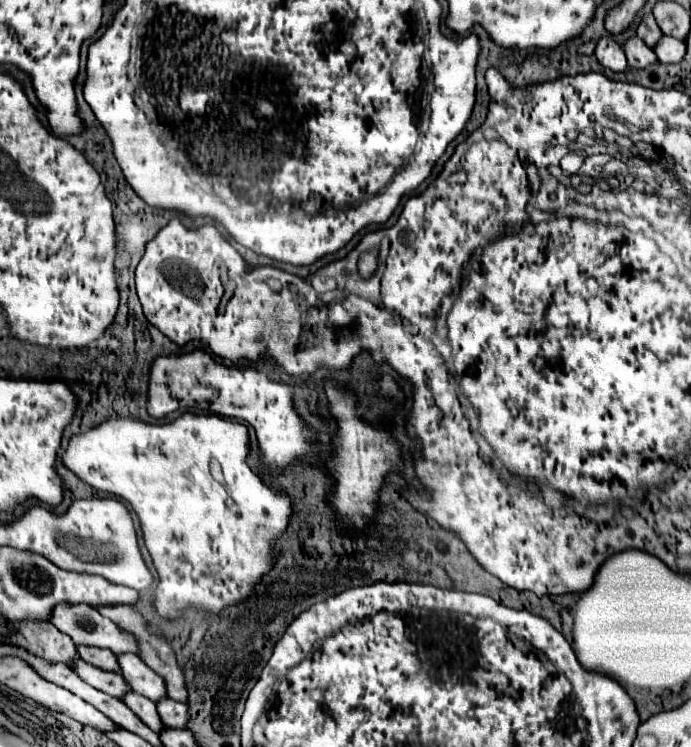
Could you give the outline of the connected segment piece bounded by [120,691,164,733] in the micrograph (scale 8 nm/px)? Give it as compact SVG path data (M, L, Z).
M128 691L128 693L124 693L122 697L120 697L120 701L122 703L126 703L126 707L128 709L132 709L140 719L142 719L142 723L146 723L152 731L162 731L162 721L158 719L158 713L156 713L156 705L150 701L150 699L146 699L146 697L142 697L142 695L138 695L138 693L134 693L134 691Z

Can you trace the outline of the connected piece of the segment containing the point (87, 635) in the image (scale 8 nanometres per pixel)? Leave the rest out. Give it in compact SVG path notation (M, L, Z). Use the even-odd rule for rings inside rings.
M60 603L52 609L50 623L72 637L76 645L94 645L94 647L106 647L112 653L136 653L136 639L132 635L126 635L124 631L118 631L110 619L102 617L94 607L86 603Z

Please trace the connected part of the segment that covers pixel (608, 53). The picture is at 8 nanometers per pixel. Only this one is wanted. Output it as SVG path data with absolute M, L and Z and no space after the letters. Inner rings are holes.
M608 35L608 37L602 37L598 43L596 43L596 49L594 49L594 55L596 59L612 69L612 71L624 71L628 67L626 63L626 55L622 51L622 47Z

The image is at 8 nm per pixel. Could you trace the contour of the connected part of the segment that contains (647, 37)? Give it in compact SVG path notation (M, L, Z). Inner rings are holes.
M646 13L642 17L642 21L636 25L636 35L648 45L648 47L654 47L656 41L662 37L662 31L658 27L658 23L654 21L652 13Z

